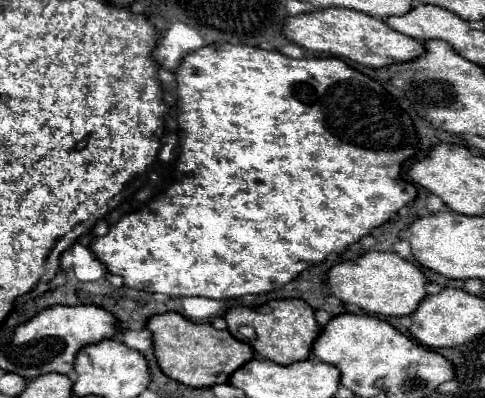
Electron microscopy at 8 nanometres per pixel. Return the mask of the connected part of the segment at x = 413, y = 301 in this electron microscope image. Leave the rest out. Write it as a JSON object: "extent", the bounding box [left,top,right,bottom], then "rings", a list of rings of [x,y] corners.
{"extent":[326,252,426,316],"rings":[[[366,252],[358,260],[340,262],[326,272],[326,288],[330,290],[332,296],[342,300],[344,304],[354,304],[354,306],[362,308],[364,312],[370,312],[376,316],[408,316],[408,314],[412,314],[416,310],[418,302],[426,296],[424,284],[426,284],[426,278],[424,278],[422,270],[416,268],[412,262],[402,260],[394,252]]]}

